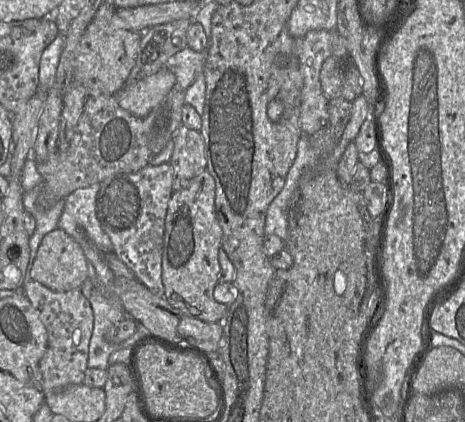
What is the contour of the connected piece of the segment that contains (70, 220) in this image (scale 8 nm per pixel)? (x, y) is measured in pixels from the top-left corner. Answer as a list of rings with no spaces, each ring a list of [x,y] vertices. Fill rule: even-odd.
[[[93,184],[86,188],[77,189],[65,197],[65,205],[60,217],[58,227],[70,235],[82,248],[85,257],[95,268],[100,284],[106,289],[113,290],[116,276],[105,261],[105,254],[113,251],[113,244],[101,227],[96,213],[97,194],[100,184]]]

